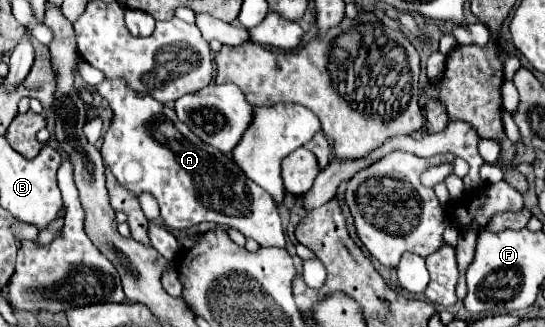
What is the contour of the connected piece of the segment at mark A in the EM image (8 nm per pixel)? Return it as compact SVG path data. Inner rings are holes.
M109 79L98 84L97 91L103 99L107 99L113 111L111 125L103 135L101 145L103 163L129 193L133 193L135 197L139 197L141 193L151 193L157 199L165 227L187 229L191 225L211 221L219 227L239 229L245 237L253 237L261 247L285 247L285 233L275 201L267 191L247 179L243 171L229 159L229 155L197 139L197 135L193 135L193 131L189 131L189 127L185 127L185 123L177 119L177 113L171 107L161 105L149 95L133 91L125 83L125 79Z

